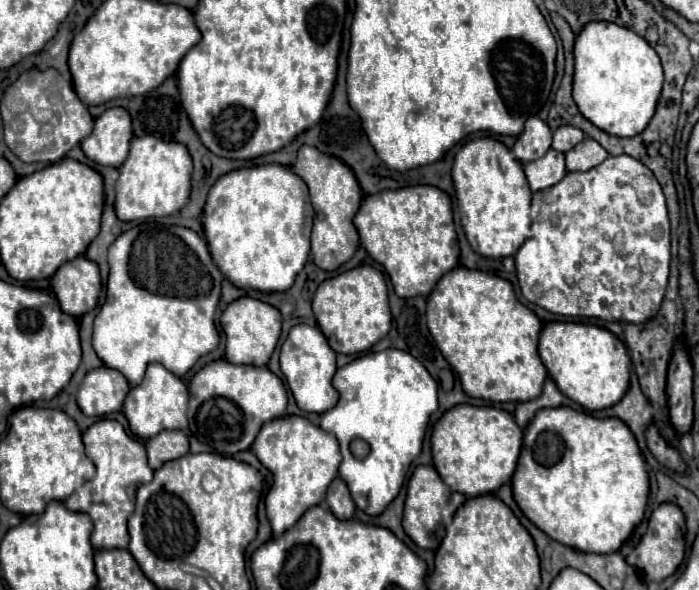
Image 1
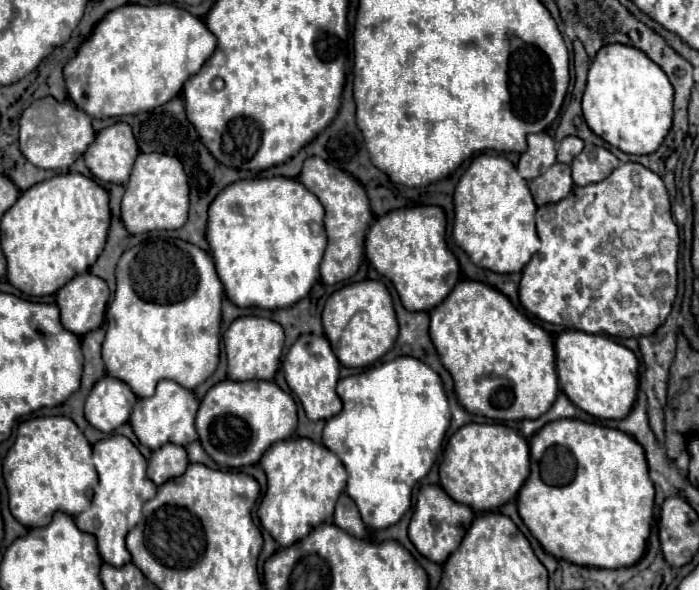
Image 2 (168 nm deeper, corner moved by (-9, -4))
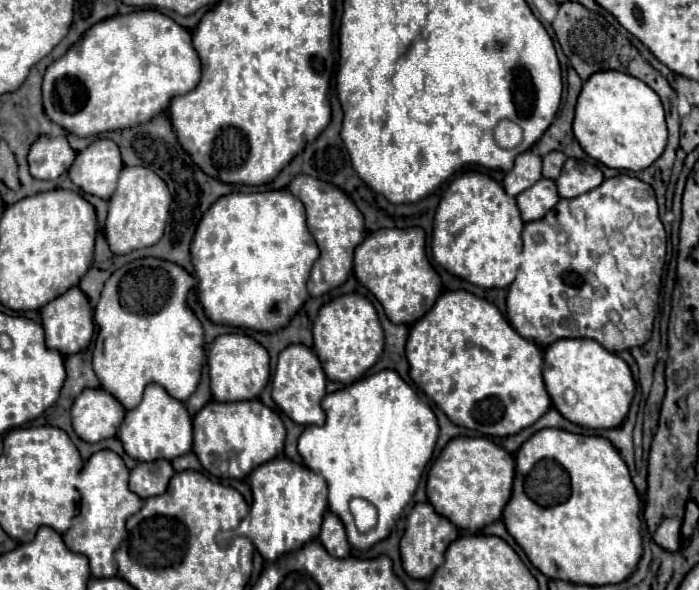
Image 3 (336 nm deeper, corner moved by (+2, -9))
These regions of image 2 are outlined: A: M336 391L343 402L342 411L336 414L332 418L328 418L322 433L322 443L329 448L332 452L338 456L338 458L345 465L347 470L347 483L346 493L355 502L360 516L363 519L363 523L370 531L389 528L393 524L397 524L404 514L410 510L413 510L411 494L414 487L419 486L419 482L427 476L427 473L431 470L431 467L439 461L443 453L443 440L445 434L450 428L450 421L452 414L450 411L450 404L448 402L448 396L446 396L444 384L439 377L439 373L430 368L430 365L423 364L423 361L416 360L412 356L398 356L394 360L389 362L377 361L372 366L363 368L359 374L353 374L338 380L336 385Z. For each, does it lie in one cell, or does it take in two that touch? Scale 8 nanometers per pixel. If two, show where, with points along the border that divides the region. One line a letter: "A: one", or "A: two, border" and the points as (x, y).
A: one

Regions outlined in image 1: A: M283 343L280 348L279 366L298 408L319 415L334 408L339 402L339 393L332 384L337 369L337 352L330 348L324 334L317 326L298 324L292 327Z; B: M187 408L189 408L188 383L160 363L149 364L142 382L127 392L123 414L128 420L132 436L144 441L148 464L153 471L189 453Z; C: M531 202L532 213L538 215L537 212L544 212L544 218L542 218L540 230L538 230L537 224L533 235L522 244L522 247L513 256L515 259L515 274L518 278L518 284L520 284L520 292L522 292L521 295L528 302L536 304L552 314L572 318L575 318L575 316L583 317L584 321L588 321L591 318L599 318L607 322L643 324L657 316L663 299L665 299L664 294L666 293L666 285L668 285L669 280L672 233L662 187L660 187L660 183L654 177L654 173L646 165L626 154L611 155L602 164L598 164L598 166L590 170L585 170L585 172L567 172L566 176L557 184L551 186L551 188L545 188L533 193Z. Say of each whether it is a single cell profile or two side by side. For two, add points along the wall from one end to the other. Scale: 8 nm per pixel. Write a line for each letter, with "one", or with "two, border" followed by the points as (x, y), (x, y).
A: one
B: two, border (187, 432), (180, 429), (162, 429), (144, 441)
C: one

